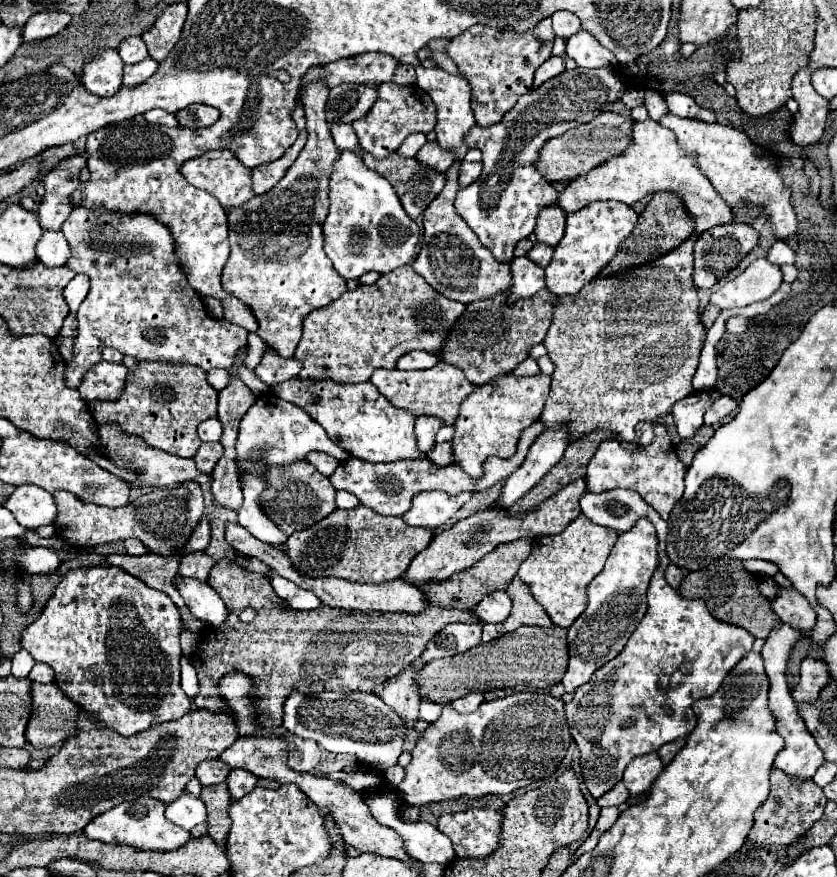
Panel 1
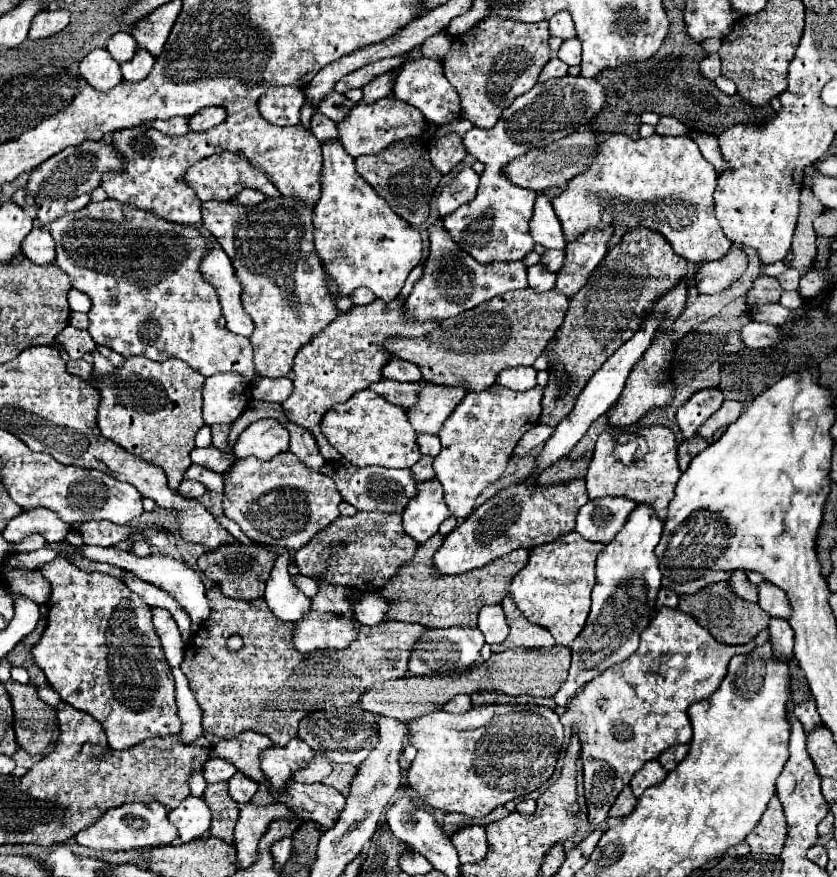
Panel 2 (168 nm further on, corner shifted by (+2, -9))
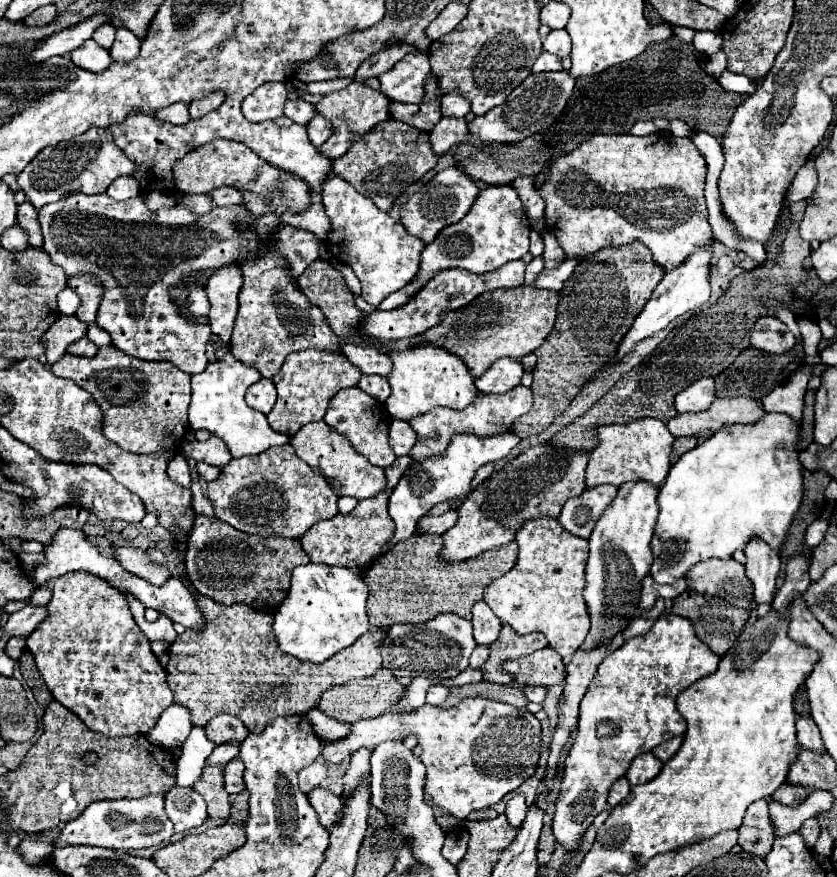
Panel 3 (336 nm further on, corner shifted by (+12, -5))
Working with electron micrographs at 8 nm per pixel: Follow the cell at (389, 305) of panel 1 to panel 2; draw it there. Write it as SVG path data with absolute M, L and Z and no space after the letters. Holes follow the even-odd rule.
M398 298L390 304L384 304L382 300L374 300L366 306L354 306L346 314L338 314L338 318L318 336L312 338L310 344L298 350L294 358L294 368L290 374L290 380L294 382L294 392L290 398L282 404L284 414L290 422L310 430L318 442L320 454L326 462L342 458L326 440L326 436L320 430L320 422L324 414L338 402L346 402L350 396L354 396L358 390L368 388L372 382L378 382L382 378L382 364L390 358L388 352L384 352L382 342L392 336L406 336L406 338L418 338L426 336L430 330L434 330L440 322L434 324L414 324L404 322L406 316L402 314L404 302L398 304Z

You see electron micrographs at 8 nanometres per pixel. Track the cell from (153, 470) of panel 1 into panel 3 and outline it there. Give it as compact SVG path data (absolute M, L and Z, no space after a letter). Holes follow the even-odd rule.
M198 462L198 464L196 464L196 470L198 470L198 474L200 474L200 478L202 478L204 482L212 482L212 480L216 480L218 474L220 474L220 468L218 468L218 466L210 466L210 464L204 464L204 462Z

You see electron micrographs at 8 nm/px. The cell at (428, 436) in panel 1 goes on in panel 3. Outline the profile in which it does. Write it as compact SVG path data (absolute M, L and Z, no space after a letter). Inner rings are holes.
M422 344L408 352L392 352L390 354L394 362L394 370L388 374L388 382L392 386L390 398L384 402L388 414L396 420L412 420L414 416L426 414L428 410L436 406L448 406L448 408L466 408L474 396L478 394L474 386L474 378L470 376L464 362L456 360L454 354L432 346Z

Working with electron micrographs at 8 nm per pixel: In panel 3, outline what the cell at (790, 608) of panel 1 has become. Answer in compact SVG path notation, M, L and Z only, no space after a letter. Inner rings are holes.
M752 538L744 548L746 576L754 586L756 604L772 604L776 592L776 578L780 570L780 554L766 542Z

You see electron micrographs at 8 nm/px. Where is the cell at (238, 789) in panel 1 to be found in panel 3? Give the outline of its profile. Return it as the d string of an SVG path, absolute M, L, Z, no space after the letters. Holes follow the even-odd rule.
M236 758L224 766L224 786L226 786L228 794L240 794L244 790L242 772L244 772L244 764L240 758Z

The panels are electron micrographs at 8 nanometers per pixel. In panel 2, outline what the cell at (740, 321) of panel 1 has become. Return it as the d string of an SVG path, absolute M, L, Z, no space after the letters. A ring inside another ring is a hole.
M748 322L742 328L740 336L748 348L770 348L770 346L782 344L784 330L764 322Z

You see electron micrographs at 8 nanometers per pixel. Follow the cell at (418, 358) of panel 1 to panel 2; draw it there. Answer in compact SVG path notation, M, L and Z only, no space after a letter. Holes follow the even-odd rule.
M392 358L386 362L386 366L382 368L382 376L396 382L420 382L422 380L422 374L418 372L418 368L398 358Z

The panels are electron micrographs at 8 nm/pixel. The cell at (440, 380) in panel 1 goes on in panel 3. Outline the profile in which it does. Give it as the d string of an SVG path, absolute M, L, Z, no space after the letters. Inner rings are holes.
M362 374L358 386L370 394L372 398L376 398L378 402L386 402L386 398L390 396L390 384L384 376L368 376L368 374Z

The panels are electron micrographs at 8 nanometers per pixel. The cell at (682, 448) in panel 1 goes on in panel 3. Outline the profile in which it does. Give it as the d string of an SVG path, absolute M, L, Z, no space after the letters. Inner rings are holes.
M682 436L682 438L676 438L676 442L674 442L674 446L672 446L672 454L670 454L670 462L672 464L676 464L678 462L678 458L682 456L682 454L686 454L688 450L692 450L692 448L696 448L696 444L698 444L698 440L692 436Z

